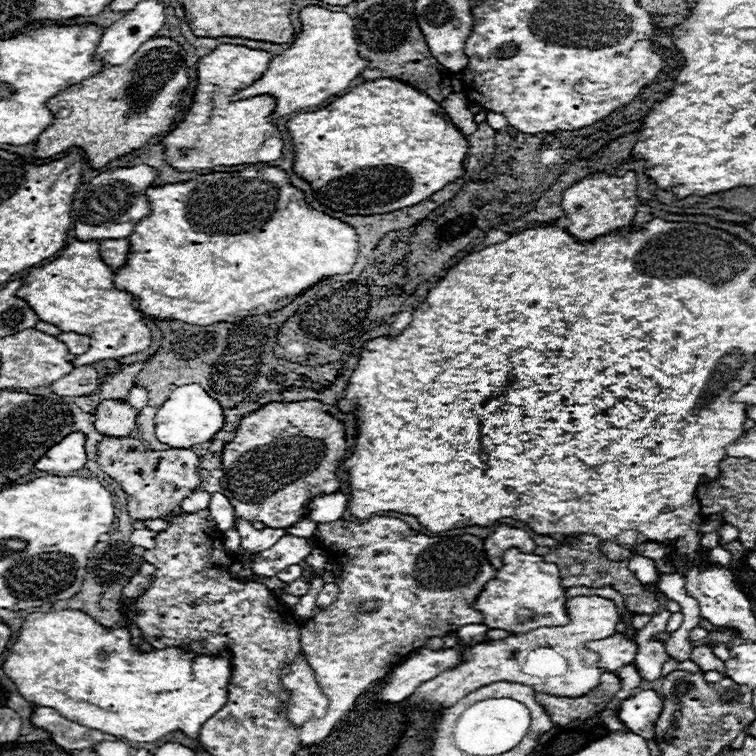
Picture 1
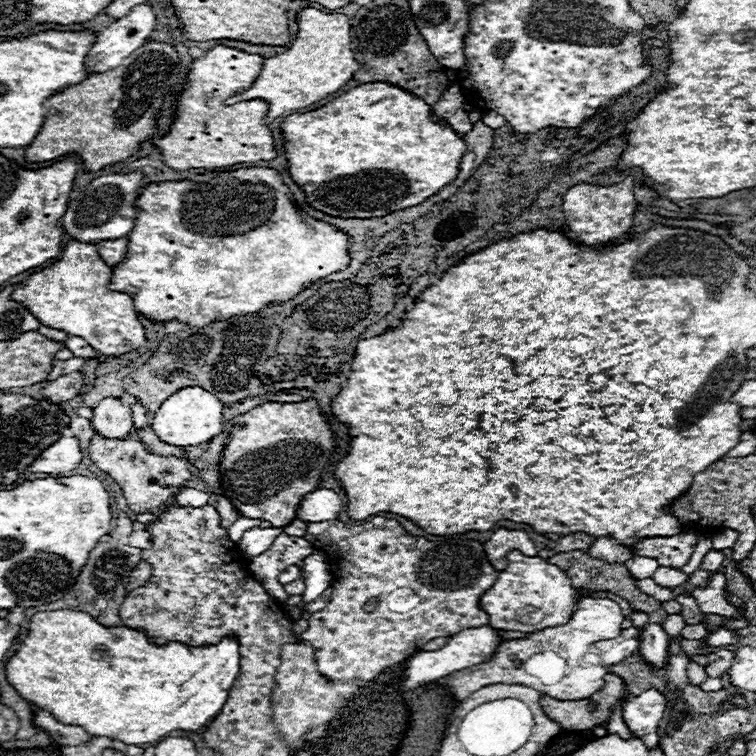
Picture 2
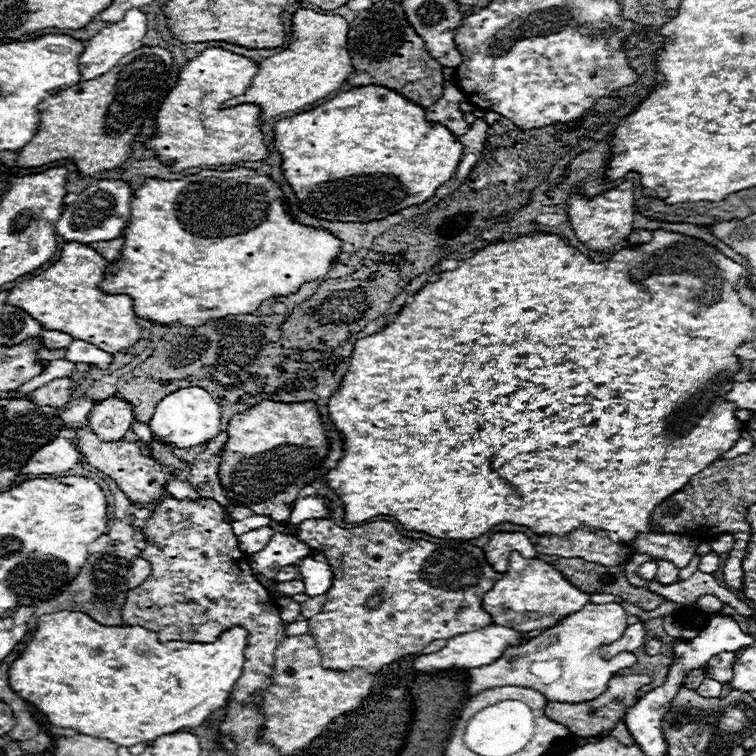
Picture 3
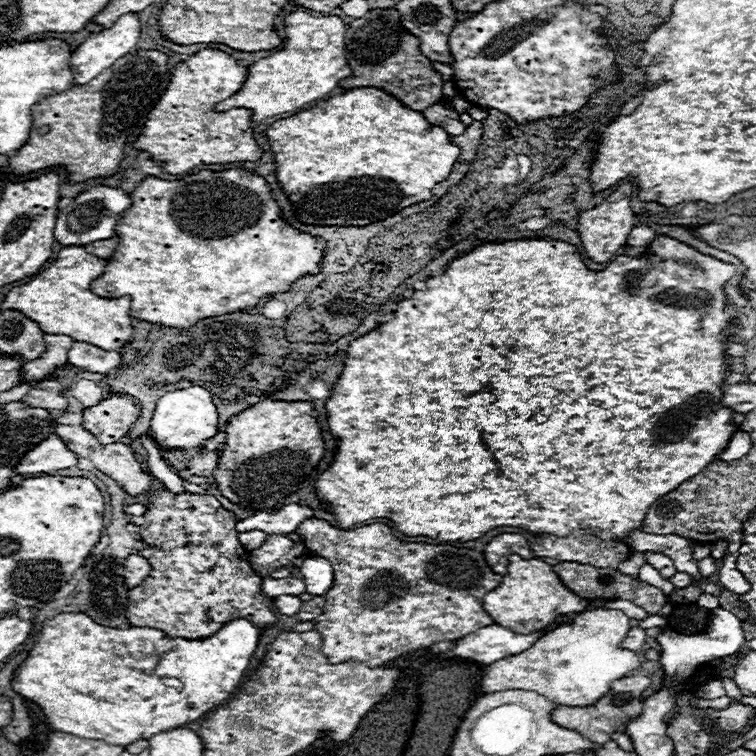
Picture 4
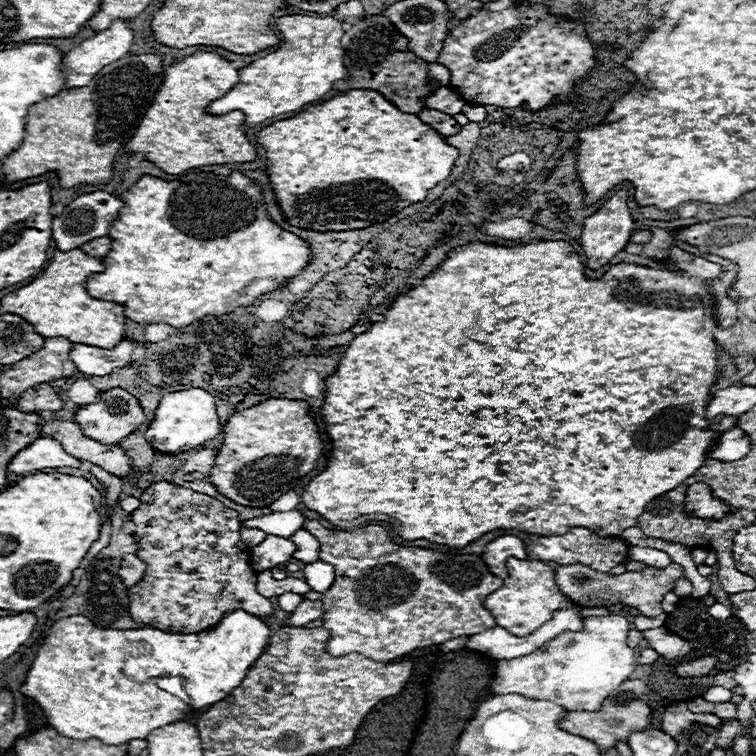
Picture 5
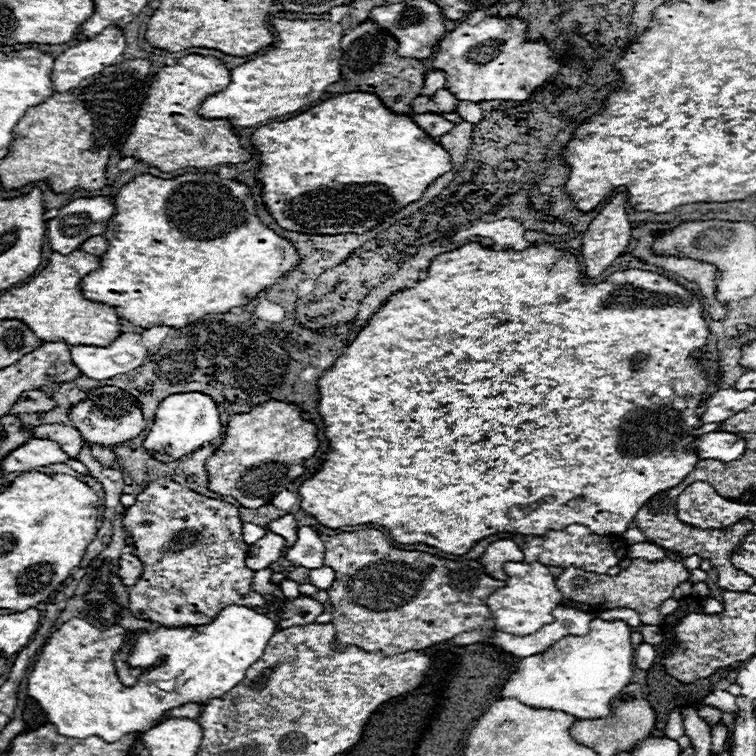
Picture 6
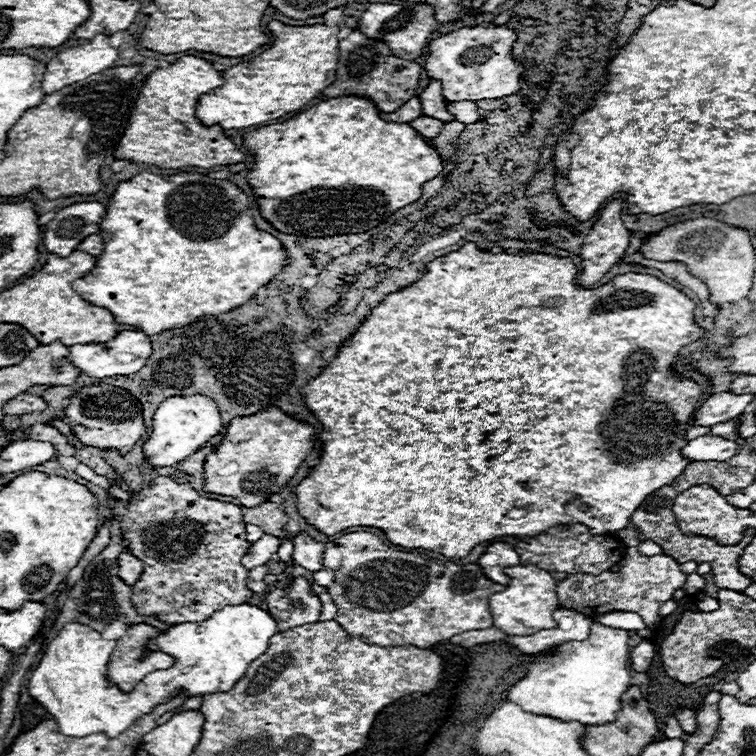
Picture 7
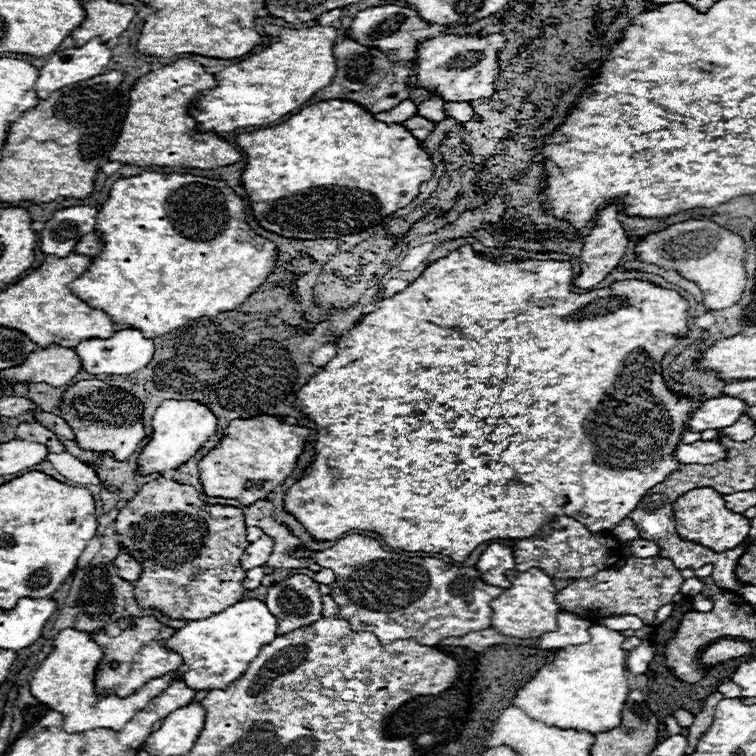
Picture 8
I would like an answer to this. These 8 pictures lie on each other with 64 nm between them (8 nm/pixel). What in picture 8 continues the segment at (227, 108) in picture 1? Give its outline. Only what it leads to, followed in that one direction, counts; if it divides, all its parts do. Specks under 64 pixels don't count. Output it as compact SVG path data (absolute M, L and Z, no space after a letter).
M190 58L176 60L174 64L142 76L130 92L130 106L120 138L110 152L110 160L134 166L184 166L206 170L240 162L244 156L234 150L232 144L222 140L216 132L200 134L196 130L196 120L188 114L196 94L216 86L214 74L208 74L200 62Z

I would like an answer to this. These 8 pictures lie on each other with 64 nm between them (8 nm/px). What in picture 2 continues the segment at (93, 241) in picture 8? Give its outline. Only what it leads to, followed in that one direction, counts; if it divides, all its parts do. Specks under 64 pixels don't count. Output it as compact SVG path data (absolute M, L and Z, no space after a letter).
M102 240L96 243L100 256L106 260L108 266L116 266L124 260L126 246L126 240Z

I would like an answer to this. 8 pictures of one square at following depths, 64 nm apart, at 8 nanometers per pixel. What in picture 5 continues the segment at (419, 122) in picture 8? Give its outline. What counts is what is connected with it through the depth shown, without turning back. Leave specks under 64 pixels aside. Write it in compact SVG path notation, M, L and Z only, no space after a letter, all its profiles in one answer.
M422 110L418 112L420 120L424 120L428 126L436 128L438 132L444 132L444 136L454 136L462 130L462 126L454 120L454 116L438 112L438 110Z

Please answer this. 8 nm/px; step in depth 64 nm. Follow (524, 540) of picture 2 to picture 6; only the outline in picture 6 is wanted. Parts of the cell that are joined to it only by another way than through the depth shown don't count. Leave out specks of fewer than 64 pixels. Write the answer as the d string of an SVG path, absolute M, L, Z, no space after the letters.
M510 538L492 542L486 548L486 552L480 556L480 562L484 564L486 572L490 576L494 576L496 580L506 580L508 578L506 572L504 572L504 564L506 562L522 562L522 560L524 560L522 548Z

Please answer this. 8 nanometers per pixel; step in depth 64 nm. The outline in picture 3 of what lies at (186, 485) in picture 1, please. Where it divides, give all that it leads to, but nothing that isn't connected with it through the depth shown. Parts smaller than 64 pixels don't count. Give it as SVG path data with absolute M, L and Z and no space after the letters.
M78 430L76 438L80 438L78 448L80 452L88 458L88 462L102 470L104 474L108 474L110 478L116 480L116 484L120 486L120 490L128 496L128 500L132 504L156 504L160 502L168 492L166 492L166 480L170 476L178 476L176 468L170 464L162 464L158 460L154 460L152 456L144 456L140 452L140 448L136 446L136 442L100 442L96 434L86 432L86 430Z

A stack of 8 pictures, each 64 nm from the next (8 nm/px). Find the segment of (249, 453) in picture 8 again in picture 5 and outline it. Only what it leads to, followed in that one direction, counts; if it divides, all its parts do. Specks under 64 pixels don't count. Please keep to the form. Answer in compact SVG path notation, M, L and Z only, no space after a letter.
M270 398L230 416L224 426L222 448L210 470L210 480L216 490L232 502L266 508L314 470L322 446L316 422L310 418L308 402Z

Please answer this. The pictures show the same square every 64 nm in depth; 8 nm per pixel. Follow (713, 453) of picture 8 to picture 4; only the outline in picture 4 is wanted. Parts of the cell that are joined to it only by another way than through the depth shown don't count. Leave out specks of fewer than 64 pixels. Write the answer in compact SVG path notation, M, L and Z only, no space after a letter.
M738 430L738 432L736 432L736 436L732 436L732 440L730 440L728 448L726 448L718 458L720 458L720 460L724 460L724 462L730 462L730 460L742 458L744 454L748 454L748 452L750 452L750 448L752 448L752 440L750 440L748 432Z

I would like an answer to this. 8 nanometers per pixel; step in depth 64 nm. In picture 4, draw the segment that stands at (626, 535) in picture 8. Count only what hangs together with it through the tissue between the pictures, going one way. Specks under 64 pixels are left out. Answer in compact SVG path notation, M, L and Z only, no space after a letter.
M560 562L556 566L552 566L554 572L560 576L560 580L572 590L578 592L578 596L584 596L586 600L594 600L594 598L608 598L608 600L630 600L636 606L644 608L646 612L658 612L664 604L666 604L666 596L662 590L642 582L642 580L632 580L626 574L620 574L616 568L594 568L588 564L580 564L580 562Z

